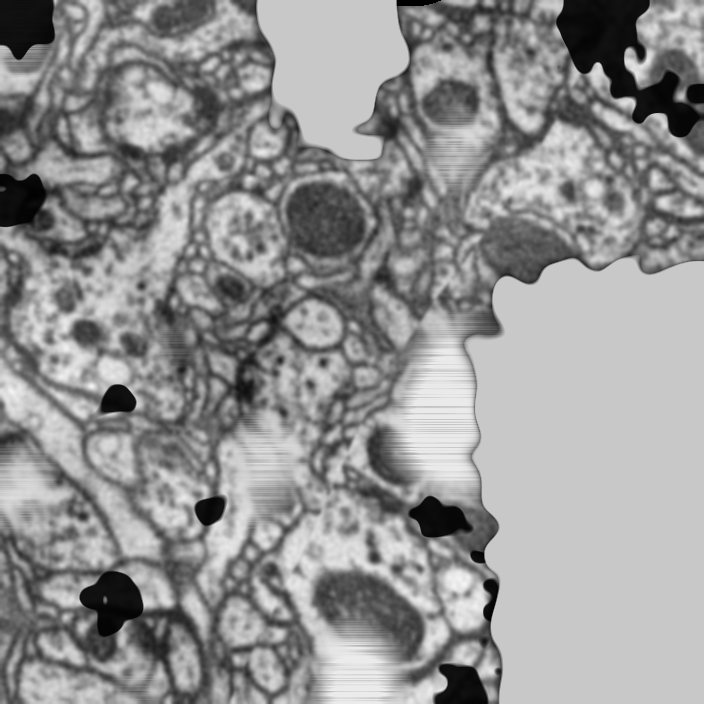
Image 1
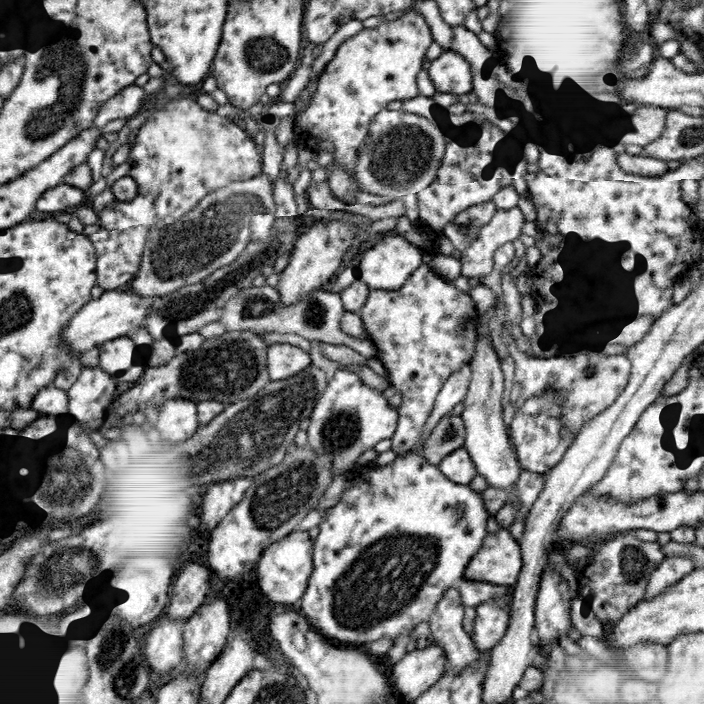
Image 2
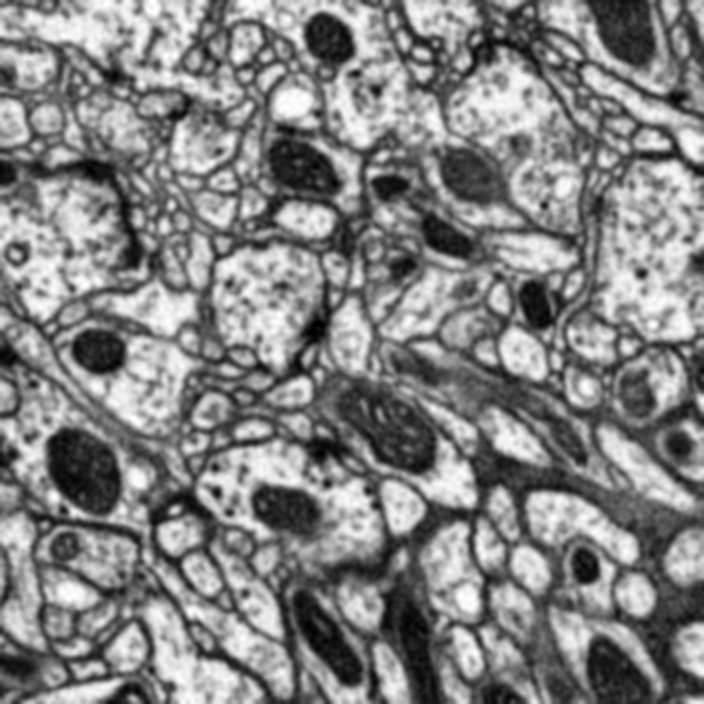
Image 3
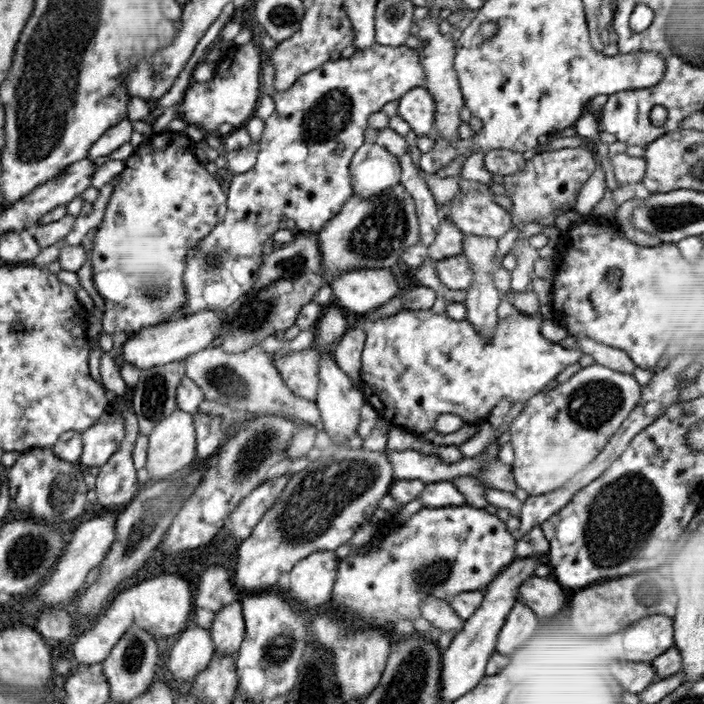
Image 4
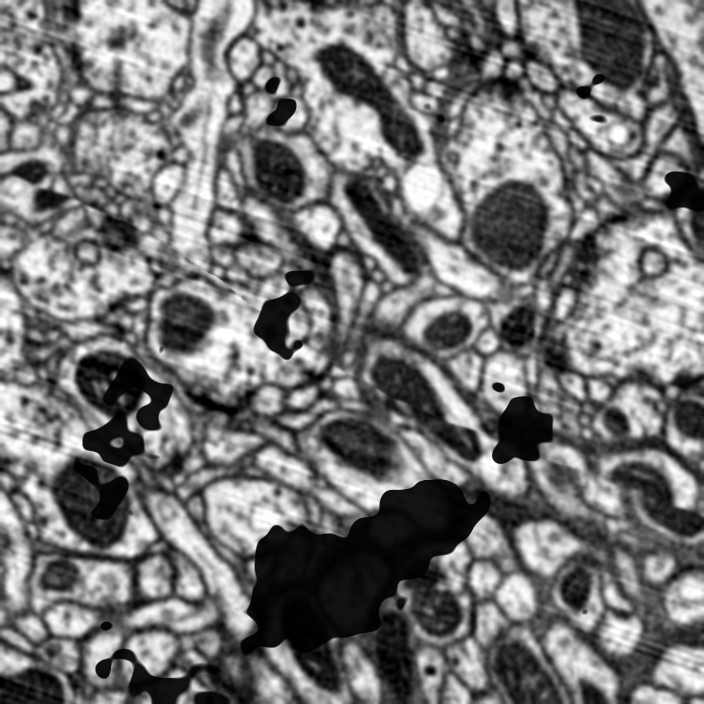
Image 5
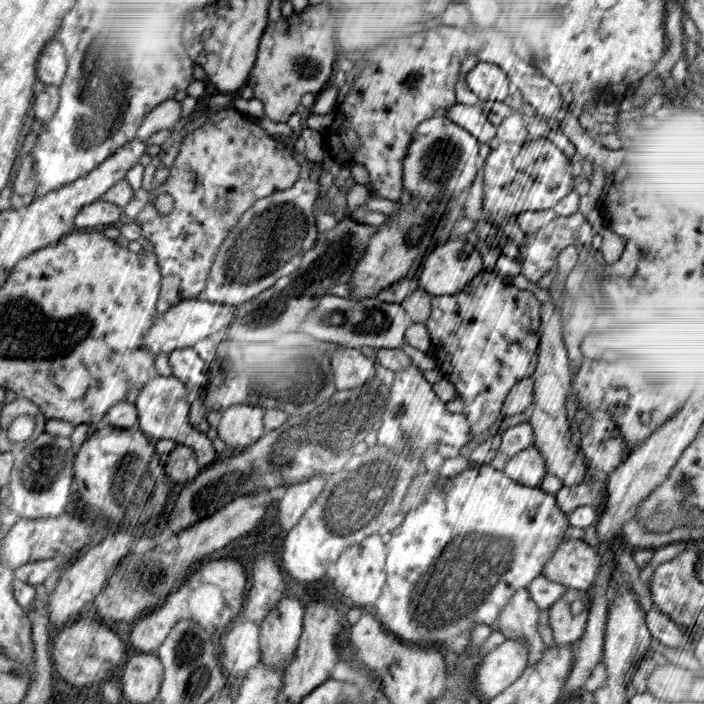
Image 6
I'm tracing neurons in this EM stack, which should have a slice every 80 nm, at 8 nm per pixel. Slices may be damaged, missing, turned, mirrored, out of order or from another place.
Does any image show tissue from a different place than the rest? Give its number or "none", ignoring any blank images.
none

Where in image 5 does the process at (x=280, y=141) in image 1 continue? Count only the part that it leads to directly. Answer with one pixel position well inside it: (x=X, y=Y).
(x=243, y=57)

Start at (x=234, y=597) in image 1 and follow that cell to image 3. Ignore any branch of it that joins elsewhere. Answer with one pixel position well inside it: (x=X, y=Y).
(x=173, y=537)

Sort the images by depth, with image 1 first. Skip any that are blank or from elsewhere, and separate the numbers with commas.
1, 2, 6, 3, 4, 5

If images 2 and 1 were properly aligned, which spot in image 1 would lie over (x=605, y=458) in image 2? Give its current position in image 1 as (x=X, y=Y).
(x=119, y=533)

